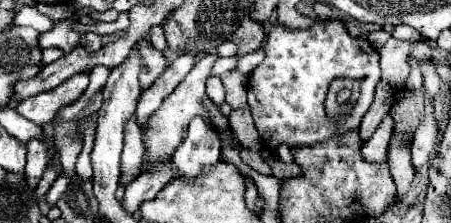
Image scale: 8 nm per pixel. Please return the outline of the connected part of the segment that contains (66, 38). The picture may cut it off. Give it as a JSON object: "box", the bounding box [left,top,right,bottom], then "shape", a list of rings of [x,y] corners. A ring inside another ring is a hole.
{"box":[40,21,80,53],"shape":[[[58,21],[52,31],[46,31],[40,35],[40,47],[58,47],[64,53],[70,53],[74,47],[78,47],[80,33],[72,29],[72,21]]]}

